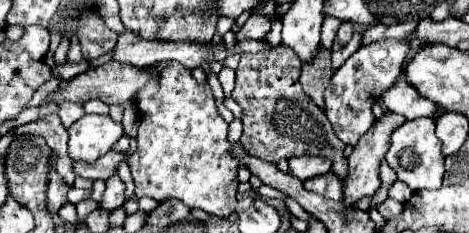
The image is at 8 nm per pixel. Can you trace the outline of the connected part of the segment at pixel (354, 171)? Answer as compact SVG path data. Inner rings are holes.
M384 112L380 118L374 120L374 126L358 140L354 152L348 158L348 178L344 180L344 204L346 206L352 206L356 200L360 200L364 196L372 196L380 188L380 164L388 150L388 140L390 140L388 136L402 122L404 122L402 116L398 116L394 112Z

